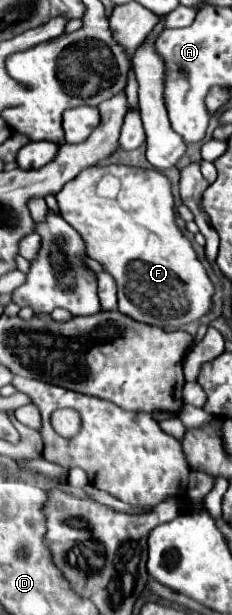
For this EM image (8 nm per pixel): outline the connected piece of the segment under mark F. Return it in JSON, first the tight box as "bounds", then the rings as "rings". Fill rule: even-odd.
{"bounds":[57,164,215,330],"rings":[[[123,164],[91,166],[81,170],[69,184],[65,184],[65,188],[61,188],[61,192],[57,194],[57,202],[61,208],[61,216],[83,238],[87,256],[97,260],[103,266],[103,270],[115,278],[119,312],[143,324],[169,324],[177,330],[185,328],[191,322],[199,322],[201,316],[211,312],[215,286],[207,276],[205,266],[197,258],[189,238],[175,224],[175,198],[167,176],[163,176],[157,170],[145,170]]]}

